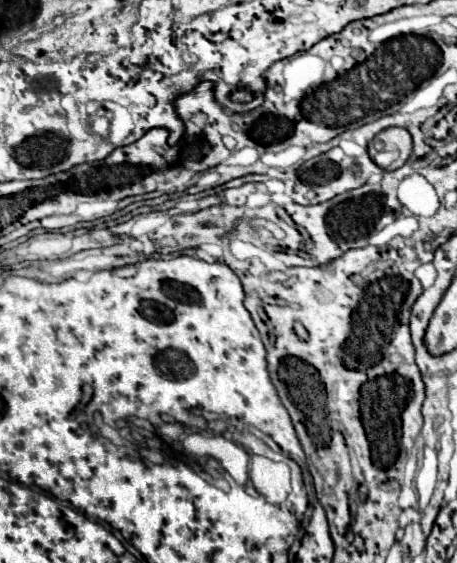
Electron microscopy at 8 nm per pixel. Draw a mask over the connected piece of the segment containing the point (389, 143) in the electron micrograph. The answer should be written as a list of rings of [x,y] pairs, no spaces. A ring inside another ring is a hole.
[[[387,128],[379,132],[369,144],[369,156],[377,162],[377,154],[389,152],[391,162],[387,162],[387,170],[395,170],[407,162],[411,156],[411,134],[405,128]]]

